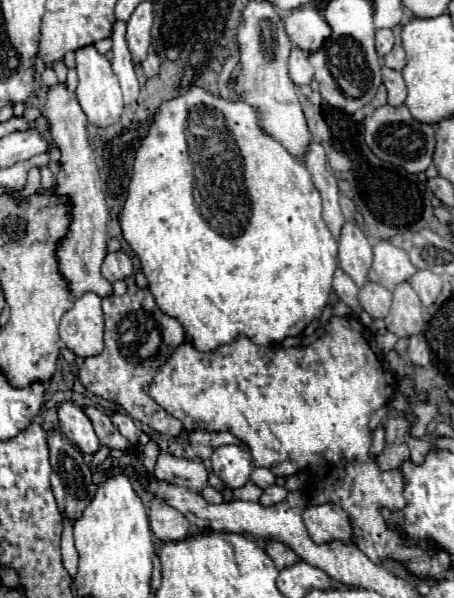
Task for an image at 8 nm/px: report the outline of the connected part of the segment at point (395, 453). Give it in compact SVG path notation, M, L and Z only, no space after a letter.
M401 443L401 445L387 445L383 449L383 453L377 455L377 463L379 463L379 467L383 471L385 469L395 469L407 459L409 459L409 447L405 443Z

